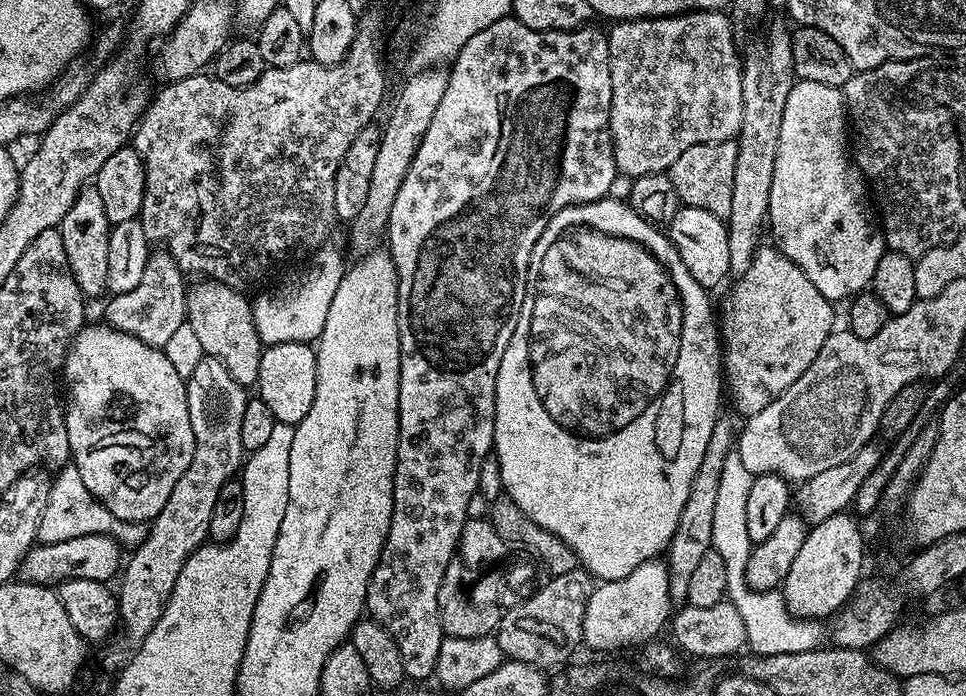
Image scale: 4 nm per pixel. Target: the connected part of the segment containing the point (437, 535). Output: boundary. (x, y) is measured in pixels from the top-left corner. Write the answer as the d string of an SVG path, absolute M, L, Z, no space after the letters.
M505 18L494 22L494 26L486 26L486 30L478 30L456 59L451 61L448 68L448 81L446 82L446 92L442 94L442 102L438 102L438 110L434 110L434 118L430 121L430 127L426 129L426 138L422 138L422 146L418 146L418 154L414 154L414 162L410 162L410 170L406 170L406 178L402 178L402 186L398 190L398 195L394 198L394 206L390 210L390 222L386 233L386 248L392 254L392 261L398 274L398 330L400 331L400 385L398 386L398 450L396 451L396 473L394 474L394 506L390 514L390 530L386 534L386 542L382 546L382 554L378 558L378 566L374 566L374 574L368 583L368 603L366 612L371 619L376 620L388 631L390 638L398 644L398 654L402 658L402 670L405 677L411 680L429 680L433 679L436 663L438 662L438 650L442 650L442 642L445 635L440 625L440 615L438 614L438 586L442 586L442 574L446 574L446 566L457 555L462 526L468 521L466 506L470 503L471 496L477 492L479 486L479 470L482 462L493 451L494 448L494 422L496 421L496 379L498 370L502 366L502 354L506 354L506 346L514 334L514 326L518 326L518 314L522 310L522 302L526 294L526 282L528 281L528 267L530 258L534 254L534 246L538 238L542 238L542 230L562 210L567 204L585 204L595 200L605 199L612 188L612 183L618 180L616 163L614 162L614 150L612 149L612 135L608 129L610 122L610 50L608 49L608 32L602 30L599 32L596 26L585 26L583 28L571 28L565 32L549 30L530 30L523 22L515 18Z

